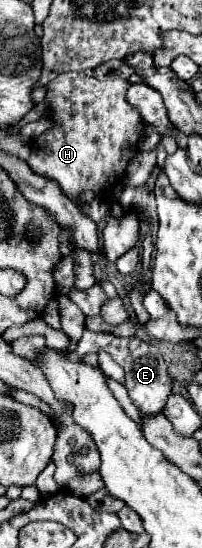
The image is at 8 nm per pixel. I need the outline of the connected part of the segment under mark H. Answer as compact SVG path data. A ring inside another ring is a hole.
M77 71L61 73L49 81L45 103L53 127L33 139L31 157L27 159L29 167L37 175L57 181L61 191L73 199L83 191L101 195L117 183L125 175L129 161L135 157L145 129L139 113L127 105L127 85L125 79L99 81Z

